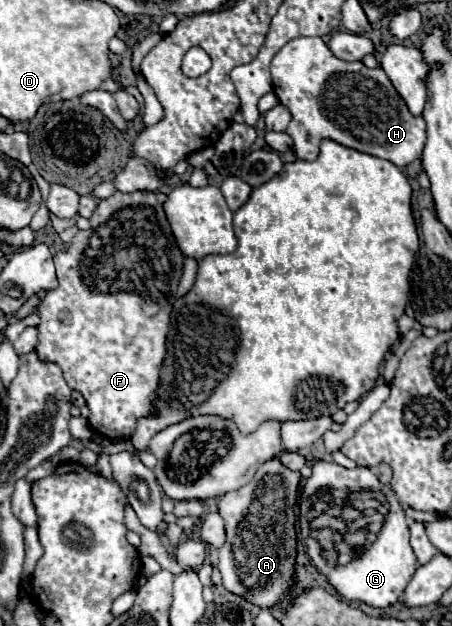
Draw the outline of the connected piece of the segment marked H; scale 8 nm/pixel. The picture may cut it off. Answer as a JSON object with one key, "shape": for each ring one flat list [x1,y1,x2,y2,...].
{"shape":[[294,38,274,56,270,72,280,104,286,104,292,114,286,132,294,140,298,158,314,160,322,138,390,160,396,166,420,158,426,122,422,116,410,114,380,66,366,68,362,62,338,60,322,38]]}

